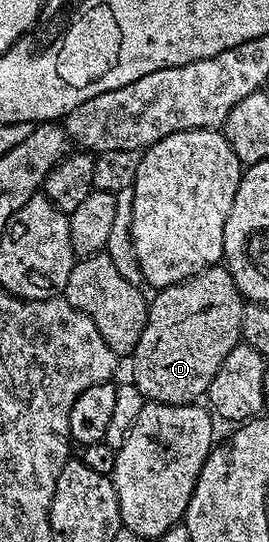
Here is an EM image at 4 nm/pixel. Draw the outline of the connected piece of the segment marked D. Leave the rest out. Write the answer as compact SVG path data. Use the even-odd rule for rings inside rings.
M224 266L203 270L181 284L160 289L154 296L157 297L149 300L147 326L131 353L131 382L145 395L146 401L154 404L192 404L200 401L209 391L211 378L215 378L219 366L223 366L223 358L227 358L227 354L242 343L241 327L246 301L235 286L235 278L231 278L229 269Z

